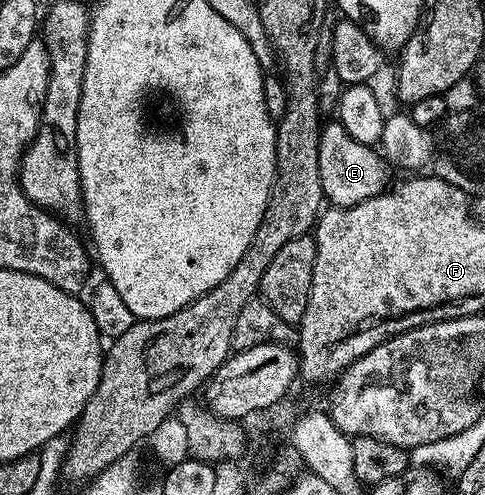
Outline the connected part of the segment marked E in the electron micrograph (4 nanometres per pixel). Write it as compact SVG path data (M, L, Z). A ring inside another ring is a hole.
M333 122L327 128L325 125L321 129L318 157L320 158L322 195L333 207L356 206L368 198L381 196L383 192L387 191L389 184L386 183L390 180L391 172L387 161L371 145L352 138L342 123Z

